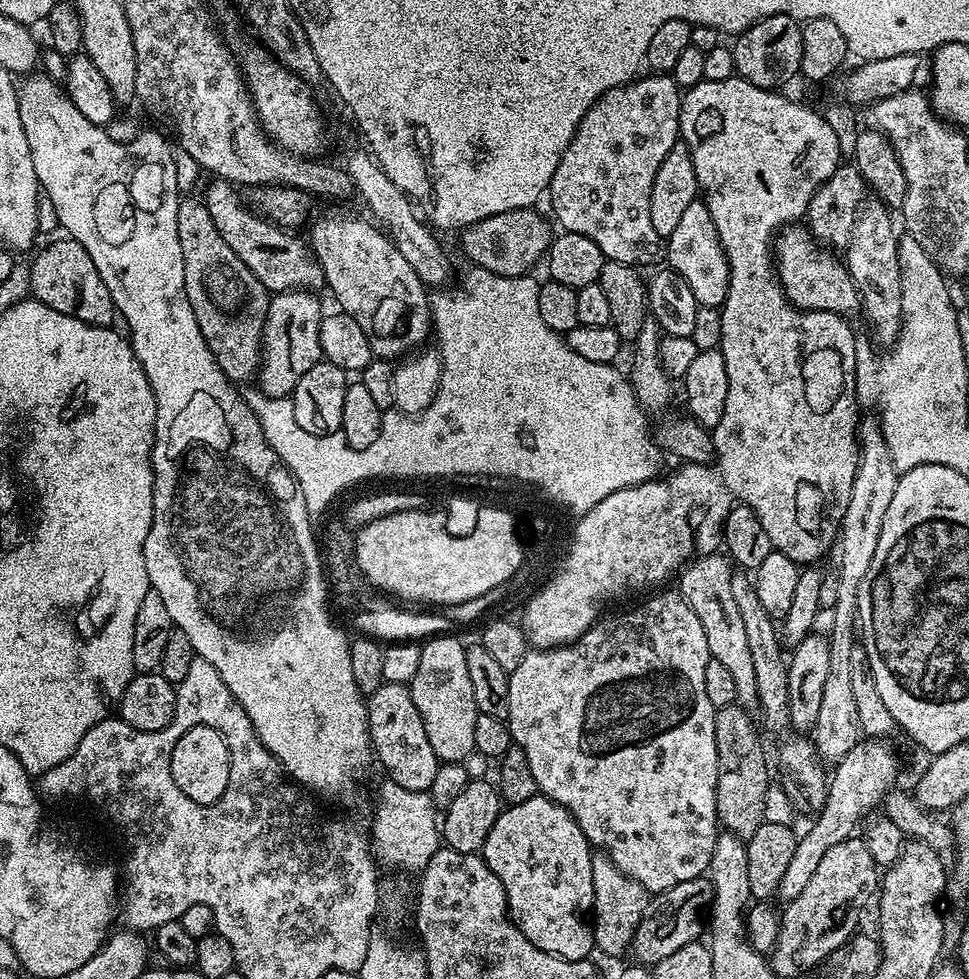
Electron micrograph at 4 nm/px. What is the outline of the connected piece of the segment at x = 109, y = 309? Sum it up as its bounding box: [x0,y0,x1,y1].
[28,239,118,328]

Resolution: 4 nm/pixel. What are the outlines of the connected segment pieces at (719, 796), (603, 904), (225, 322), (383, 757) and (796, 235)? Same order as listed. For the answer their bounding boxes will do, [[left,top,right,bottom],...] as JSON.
[[714,703,770,840],[590,854,650,956],[178,199,269,382],[367,684,441,792],[774,222,861,314]]

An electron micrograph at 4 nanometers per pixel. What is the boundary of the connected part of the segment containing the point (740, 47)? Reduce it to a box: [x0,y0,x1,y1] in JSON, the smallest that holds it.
[731,14,802,89]

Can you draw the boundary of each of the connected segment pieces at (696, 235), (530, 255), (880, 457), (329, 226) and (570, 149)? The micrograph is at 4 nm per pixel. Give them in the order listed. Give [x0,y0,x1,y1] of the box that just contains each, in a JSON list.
[[666,198,728,308],[462,207,554,278],[810,415,900,764],[310,216,432,361],[547,74,680,266]]

